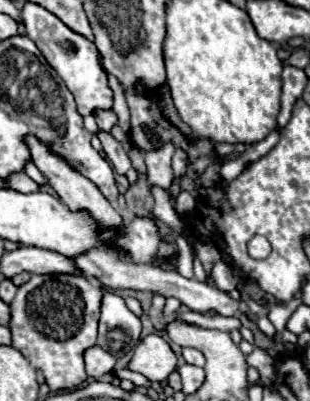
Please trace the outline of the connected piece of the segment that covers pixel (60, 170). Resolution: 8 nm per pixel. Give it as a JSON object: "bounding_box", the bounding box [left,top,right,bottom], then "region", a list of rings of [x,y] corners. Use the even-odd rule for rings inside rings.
{"bounding_box":[25,135,123,229],"region":[[[29,135],[29,139],[25,139],[25,143],[29,143],[31,161],[33,161],[33,163],[37,165],[37,169],[47,177],[49,185],[55,189],[55,193],[59,195],[59,199],[61,199],[71,211],[87,209],[103,227],[107,227],[107,229],[117,229],[117,227],[121,227],[123,219],[121,219],[119,213],[111,207],[111,203],[101,195],[101,191],[97,189],[95,183],[91,183],[89,179],[85,179],[77,169],[73,169],[65,159],[61,159],[61,155],[53,155],[53,151],[49,151],[49,147],[45,147],[45,143],[41,143],[35,135]]]}

